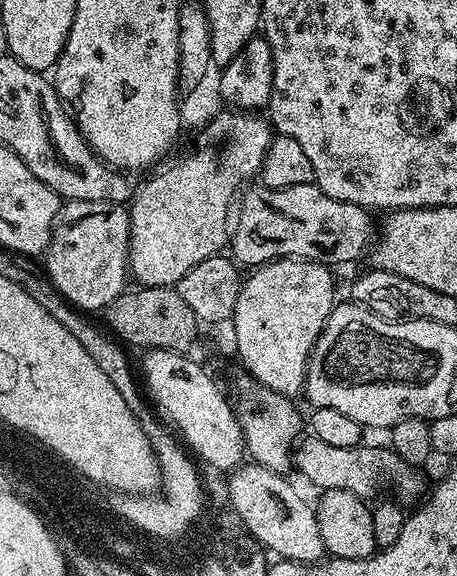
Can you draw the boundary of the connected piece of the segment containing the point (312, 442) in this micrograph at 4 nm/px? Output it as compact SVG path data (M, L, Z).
M308 433L299 440L295 448L294 467L297 472L300 470L314 486L320 487L321 492L346 489L365 501L371 500L371 495L379 487L392 486L400 495L418 494L421 472L409 465L401 455L397 455L387 446L384 447L361 445L342 449L338 445L329 445L327 441L321 441L316 435Z

